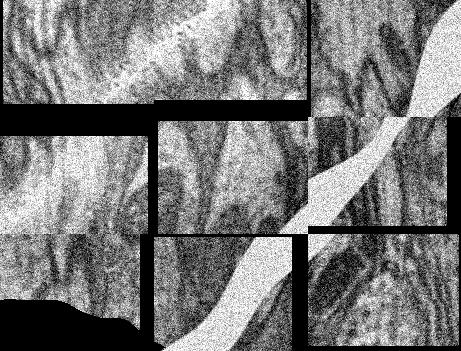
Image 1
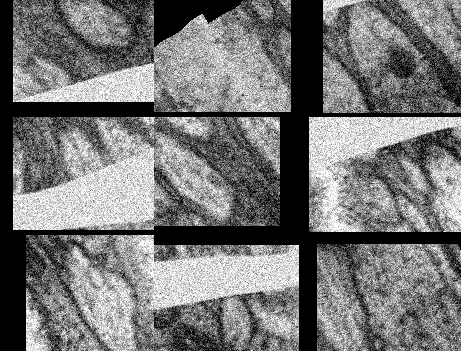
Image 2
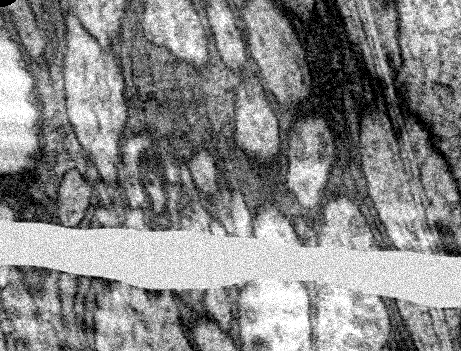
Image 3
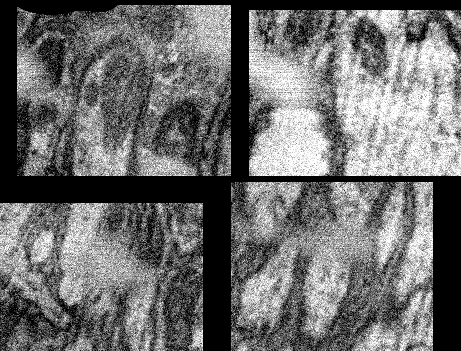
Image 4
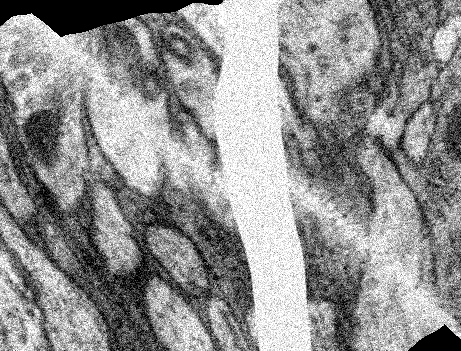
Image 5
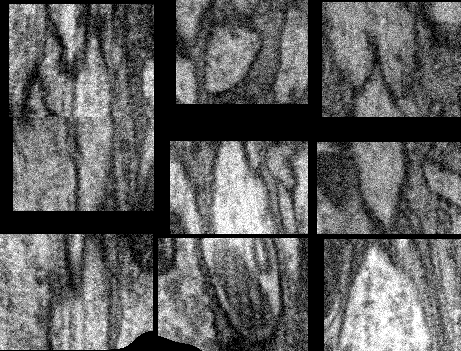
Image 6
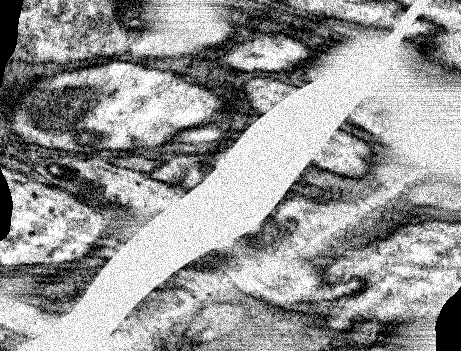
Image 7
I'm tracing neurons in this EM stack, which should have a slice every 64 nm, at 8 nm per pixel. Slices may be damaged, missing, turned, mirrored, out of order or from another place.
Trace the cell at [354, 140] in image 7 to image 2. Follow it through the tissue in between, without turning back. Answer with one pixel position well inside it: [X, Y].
[100, 28]

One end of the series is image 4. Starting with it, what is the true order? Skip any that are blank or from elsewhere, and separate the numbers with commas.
4, 1, 6, 7, 5, 2, 3

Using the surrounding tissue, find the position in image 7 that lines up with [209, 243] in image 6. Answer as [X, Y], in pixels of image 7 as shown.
[128, 73]

